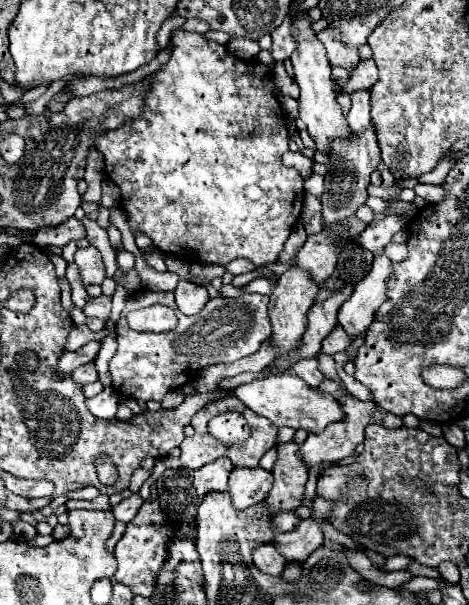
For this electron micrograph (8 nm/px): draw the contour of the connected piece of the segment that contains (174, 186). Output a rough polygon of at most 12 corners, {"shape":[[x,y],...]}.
{"shape":[[174,28],[96,138],[130,228],[278,260],[304,202],[270,68]]}

